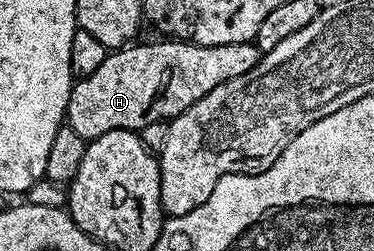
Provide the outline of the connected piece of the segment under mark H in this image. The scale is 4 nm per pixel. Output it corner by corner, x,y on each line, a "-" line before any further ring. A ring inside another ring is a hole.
176,39
157,40
161,41
153,41
150,45
133,43
124,49
110,52
96,71
91,71
91,75
80,78
74,84
69,93
65,121
75,131
75,135
84,137
86,142
91,142
99,135
107,135
107,131
116,129
139,131
147,127
147,123
169,121
187,111
187,107
191,107
199,99
203,99
203,95
215,91
215,87
239,75
247,75
247,71
258,65
263,56
253,41
226,45
195,45
191,41

